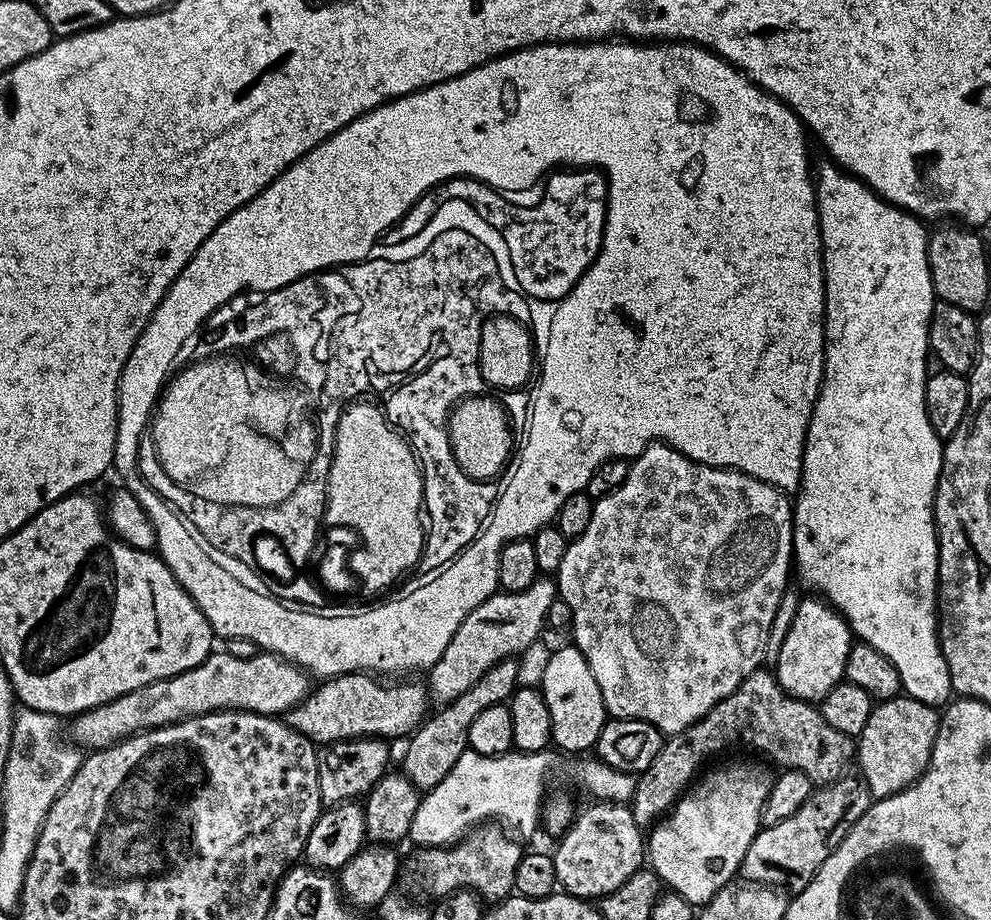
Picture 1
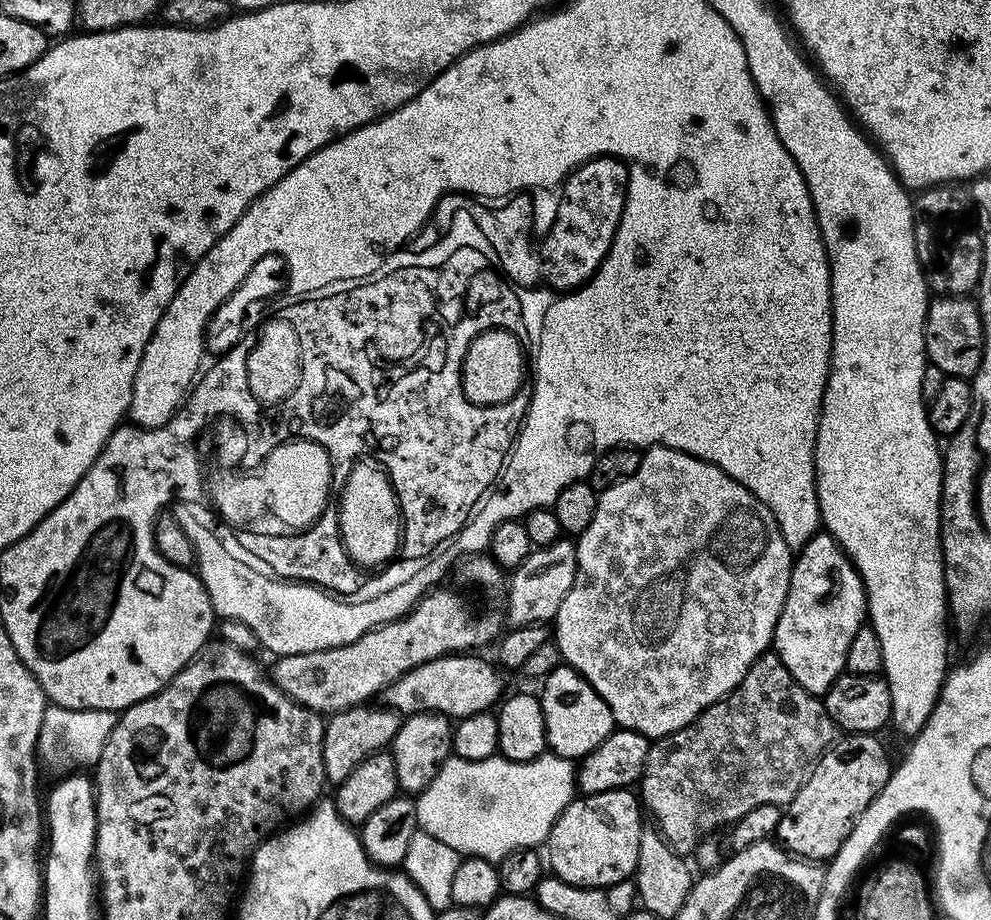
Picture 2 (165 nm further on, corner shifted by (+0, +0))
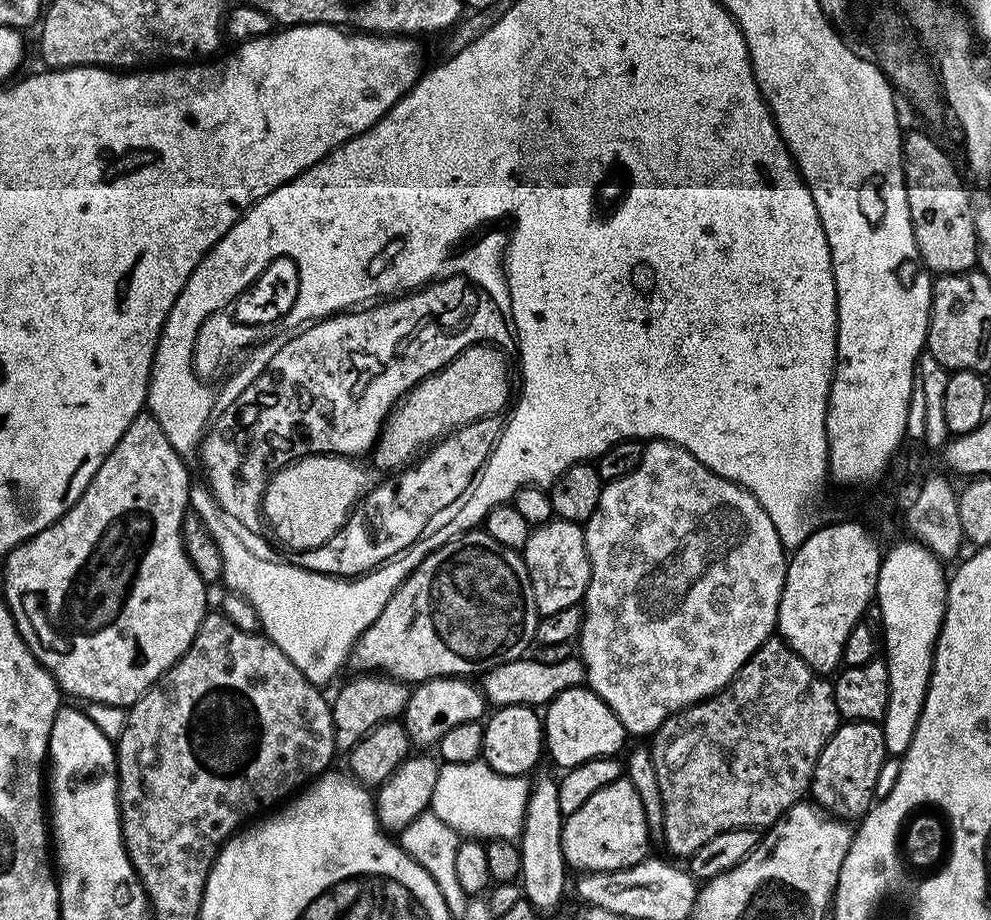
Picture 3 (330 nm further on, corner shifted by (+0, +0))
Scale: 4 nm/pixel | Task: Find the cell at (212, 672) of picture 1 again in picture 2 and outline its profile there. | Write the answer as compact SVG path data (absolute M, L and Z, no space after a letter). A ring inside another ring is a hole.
M472 554L457 564L460 565L451 569L450 576L461 589L437 586L408 615L382 624L346 646L276 656L270 678L303 708L331 714L367 705L371 696L379 697L390 682L402 678L414 666L422 666L422 662L484 650L480 648L491 640L499 641L506 628L508 607L505 573L488 554Z

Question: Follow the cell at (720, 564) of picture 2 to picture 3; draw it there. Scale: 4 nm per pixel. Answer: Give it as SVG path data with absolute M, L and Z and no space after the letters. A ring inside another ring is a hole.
M653 439L649 444L652 445L645 450L641 460L639 457L631 472L605 483L594 514L583 525L592 577L582 601L586 615L578 637L578 656L584 662L587 687L598 693L606 706L610 706L610 710L614 710L625 733L632 735L633 732L634 735L645 738L656 733L668 721L669 716L679 712L681 708L689 708L691 704L698 704L723 690L736 677L744 663L767 640L773 639L778 628L776 619L786 571L786 546L780 541L774 522L770 522L770 514L751 494L744 491L739 484L709 474L708 467L698 462L698 458L694 458L684 448L677 448L675 444L658 439Z

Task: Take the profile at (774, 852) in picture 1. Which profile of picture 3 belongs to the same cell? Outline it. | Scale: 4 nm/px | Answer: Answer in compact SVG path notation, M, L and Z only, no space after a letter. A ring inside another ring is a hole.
M844 720L834 730L830 742L826 742L822 754L818 754L812 775L811 799L833 817L859 821L869 815L877 799L878 770L882 770L882 762L889 755L883 727L877 721Z

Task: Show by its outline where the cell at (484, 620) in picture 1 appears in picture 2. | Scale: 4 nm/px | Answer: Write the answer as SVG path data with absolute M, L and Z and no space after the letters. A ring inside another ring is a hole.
M561 538L545 548L536 548L512 573L508 580L506 620L511 627L527 624L548 624L555 621L562 598L570 594L576 577L576 544Z

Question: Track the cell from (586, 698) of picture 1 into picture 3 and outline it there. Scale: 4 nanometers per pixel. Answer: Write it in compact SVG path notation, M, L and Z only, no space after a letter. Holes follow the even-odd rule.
M587 686L571 688L555 696L551 704L547 705L542 719L547 755L552 755L553 762L560 770L590 762L590 758L616 756L626 739L622 722L614 710L610 710L604 699Z

